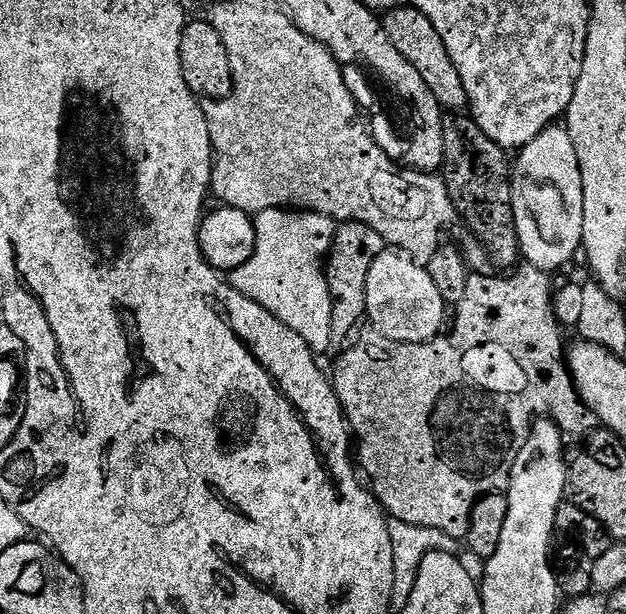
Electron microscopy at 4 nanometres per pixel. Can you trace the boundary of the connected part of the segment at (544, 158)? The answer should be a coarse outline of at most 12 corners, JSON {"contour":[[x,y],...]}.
{"contour":[[567,126],[519,148],[523,262],[556,273],[582,247],[582,173]]}

